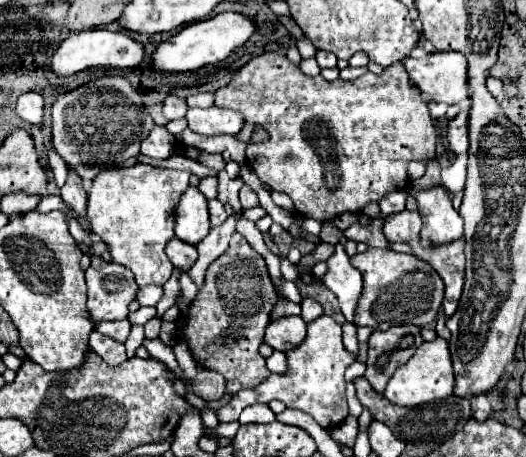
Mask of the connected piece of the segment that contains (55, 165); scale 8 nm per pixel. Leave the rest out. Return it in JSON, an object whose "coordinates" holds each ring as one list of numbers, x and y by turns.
{"coordinates":[[43,125,43,135,45,135,45,144,47,146,49,163,54,173,54,179,59,188,61,188,67,179,68,167,67,164,55,153,51,143,51,133,49,129]]}

